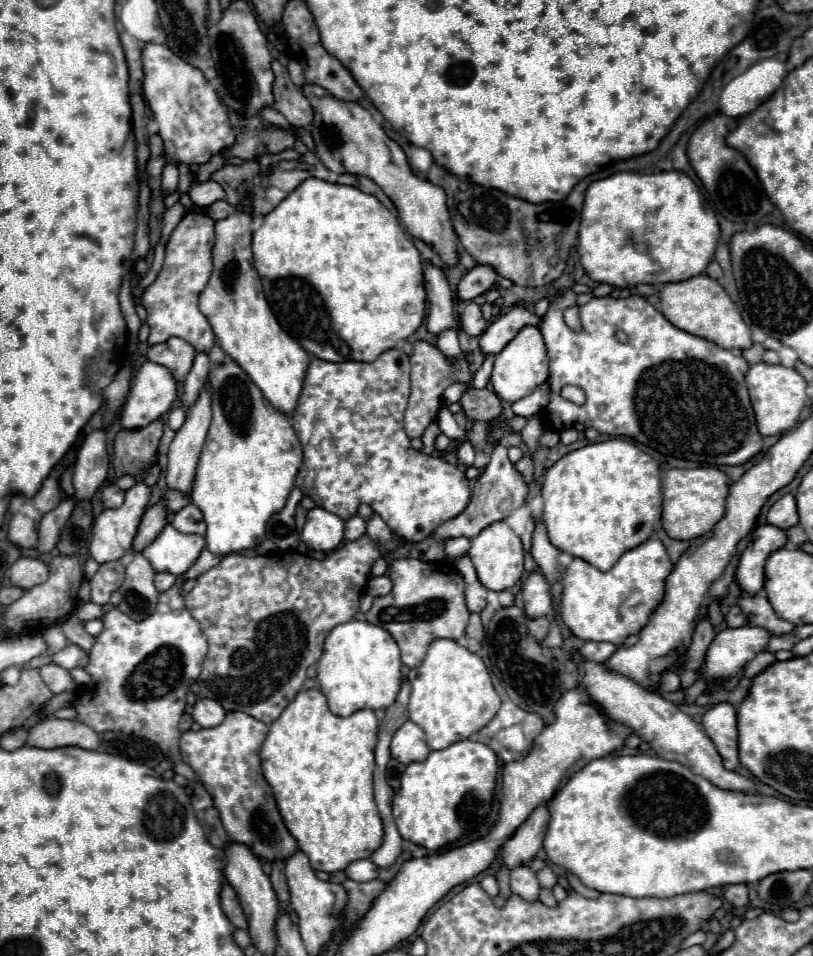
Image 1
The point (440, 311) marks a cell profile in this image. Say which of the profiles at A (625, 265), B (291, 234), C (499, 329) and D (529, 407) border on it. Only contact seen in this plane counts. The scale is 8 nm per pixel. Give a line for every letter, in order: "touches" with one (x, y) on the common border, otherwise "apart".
A: apart
B: touches (425, 292)
C: apart
D: apart

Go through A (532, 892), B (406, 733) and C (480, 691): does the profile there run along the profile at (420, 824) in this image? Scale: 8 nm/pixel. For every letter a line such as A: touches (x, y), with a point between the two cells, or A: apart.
A: apart
B: touches (419, 760)
C: touches (455, 742)

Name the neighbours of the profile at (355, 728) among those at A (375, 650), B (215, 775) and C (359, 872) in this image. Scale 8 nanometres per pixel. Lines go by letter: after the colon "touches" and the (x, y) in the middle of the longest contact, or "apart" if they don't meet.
A: touches (337, 714)
B: touches (280, 813)
C: touches (355, 860)

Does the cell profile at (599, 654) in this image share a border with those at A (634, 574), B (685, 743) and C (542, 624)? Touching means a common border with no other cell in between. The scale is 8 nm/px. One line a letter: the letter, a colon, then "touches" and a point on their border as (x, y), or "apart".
A: touches (602, 641)
B: touches (592, 661)
C: apart

